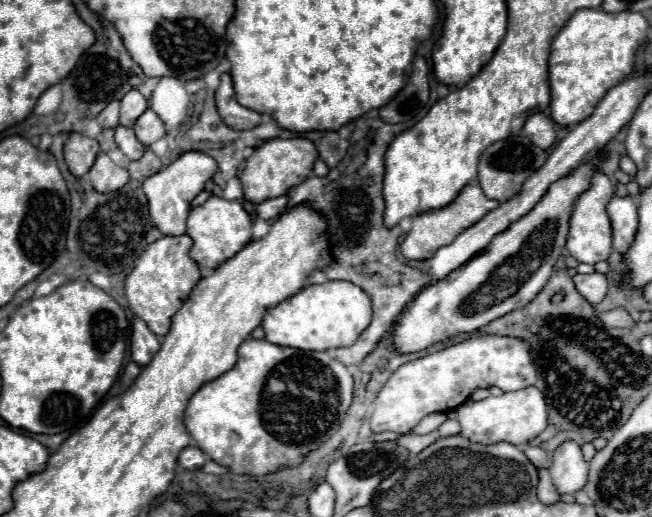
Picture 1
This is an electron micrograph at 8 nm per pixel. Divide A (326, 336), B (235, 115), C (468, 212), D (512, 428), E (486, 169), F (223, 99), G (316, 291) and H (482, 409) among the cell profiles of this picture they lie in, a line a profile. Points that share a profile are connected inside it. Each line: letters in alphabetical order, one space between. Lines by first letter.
A G
B F
C
D H
E

